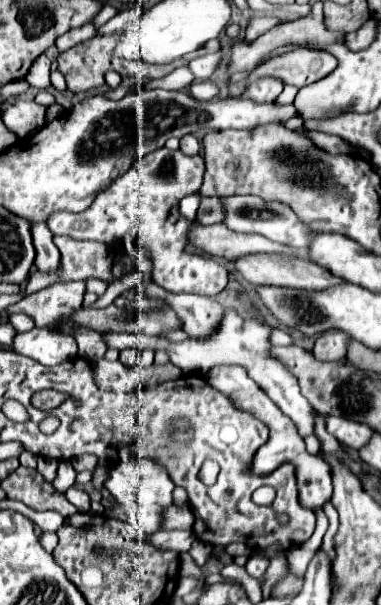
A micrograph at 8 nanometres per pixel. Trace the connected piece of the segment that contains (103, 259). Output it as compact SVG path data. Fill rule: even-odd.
M54 237L54 245L60 249L62 267L54 273L52 281L80 281L100 279L114 283L112 251L104 243L82 243L70 237Z

